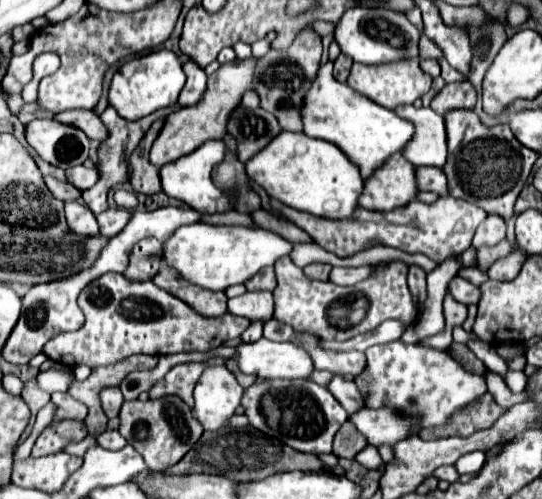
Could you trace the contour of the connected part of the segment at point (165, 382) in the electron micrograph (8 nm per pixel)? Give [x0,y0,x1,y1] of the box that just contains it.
[149,358,223,408]

